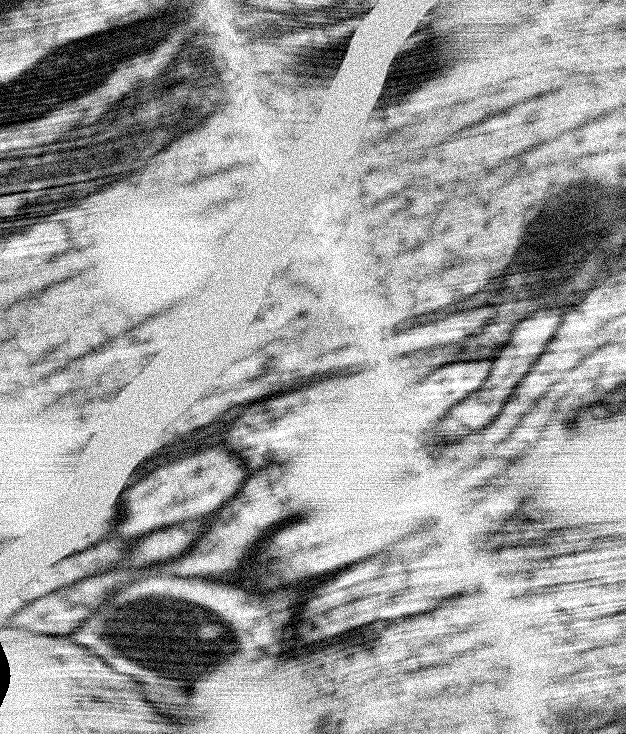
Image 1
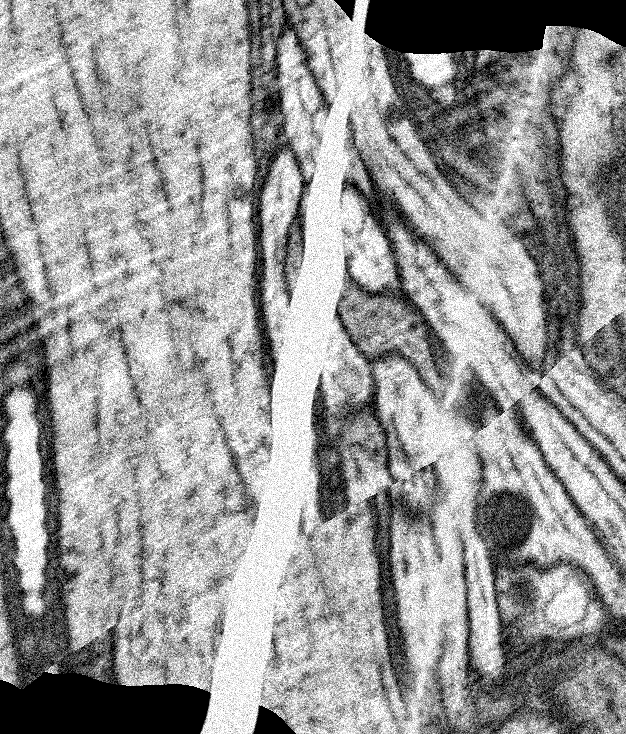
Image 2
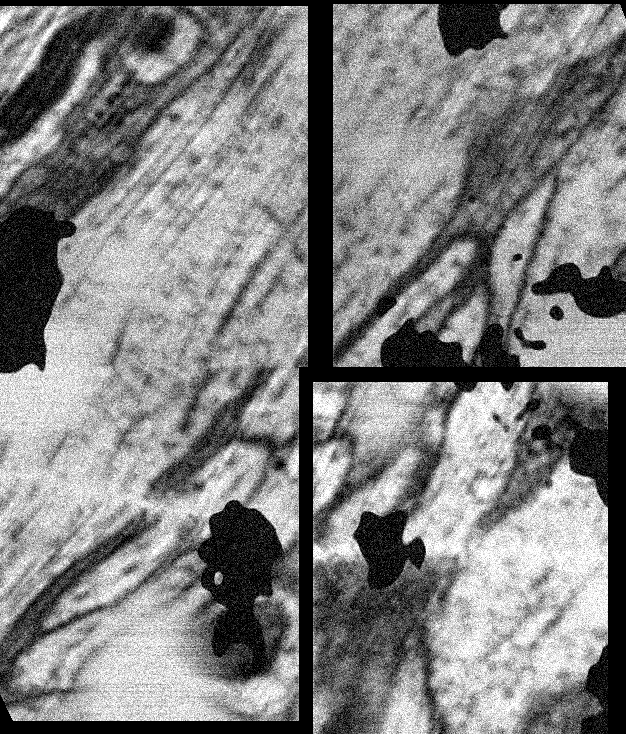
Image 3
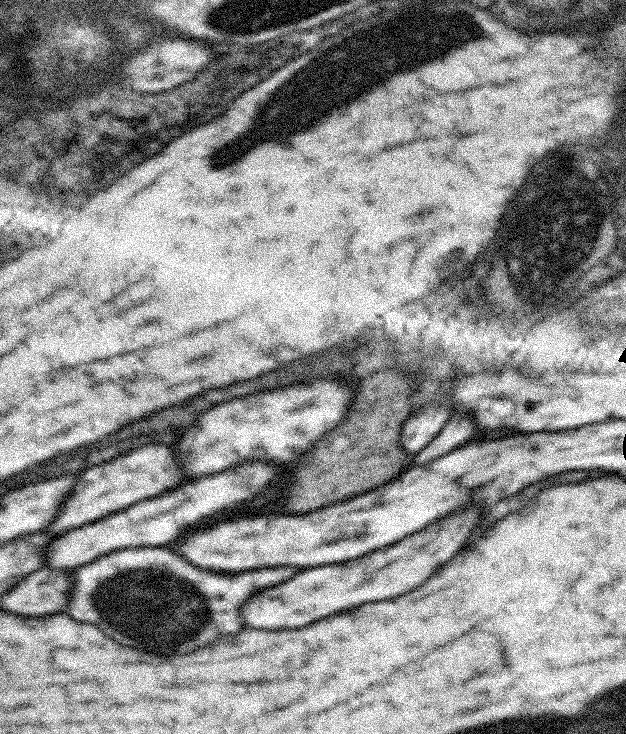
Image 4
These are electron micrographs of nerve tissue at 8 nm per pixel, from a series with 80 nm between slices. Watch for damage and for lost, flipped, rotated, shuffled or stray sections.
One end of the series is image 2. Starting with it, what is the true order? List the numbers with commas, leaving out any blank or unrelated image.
2, 3, 1, 4

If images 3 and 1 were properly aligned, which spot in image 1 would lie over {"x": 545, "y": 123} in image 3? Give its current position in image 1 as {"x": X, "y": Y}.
{"x": 616, "y": 231}

